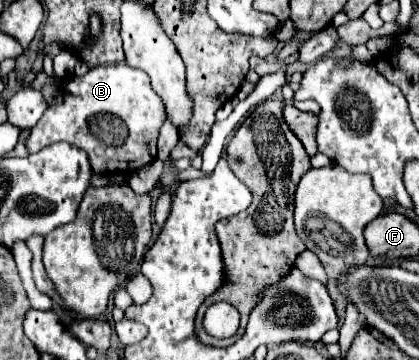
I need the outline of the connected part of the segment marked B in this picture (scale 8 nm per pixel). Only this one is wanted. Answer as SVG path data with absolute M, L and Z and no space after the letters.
M126 62L112 66L94 66L82 78L70 76L62 84L60 96L62 102L48 106L40 122L30 130L30 136L26 140L26 148L30 152L38 152L54 142L68 142L88 154L94 172L108 170L124 174L132 174L156 158L156 140L160 134L160 126L166 120L166 114L162 114L162 100L158 100L158 94L150 88L150 78L146 76L146 72L130 68Z

